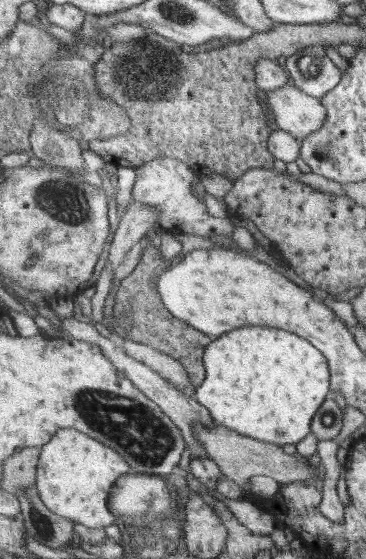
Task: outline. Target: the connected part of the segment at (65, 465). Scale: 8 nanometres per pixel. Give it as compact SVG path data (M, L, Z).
M60 429L43 446L40 456L35 484L42 501L52 513L68 517L74 523L91 528L114 525L116 517L112 515L108 501L116 481L132 469L131 464L120 455L76 429Z

